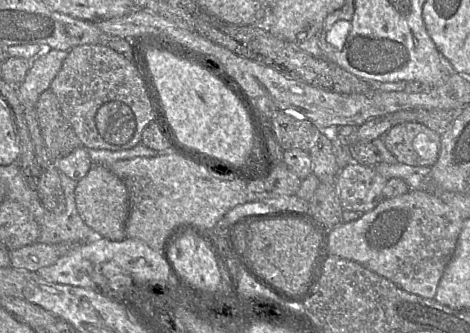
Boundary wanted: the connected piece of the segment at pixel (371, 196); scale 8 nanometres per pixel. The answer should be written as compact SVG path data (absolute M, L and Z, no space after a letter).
M350 162L340 169L336 178L336 190L343 210L366 213L383 200L383 188L388 180L377 173L372 166Z

